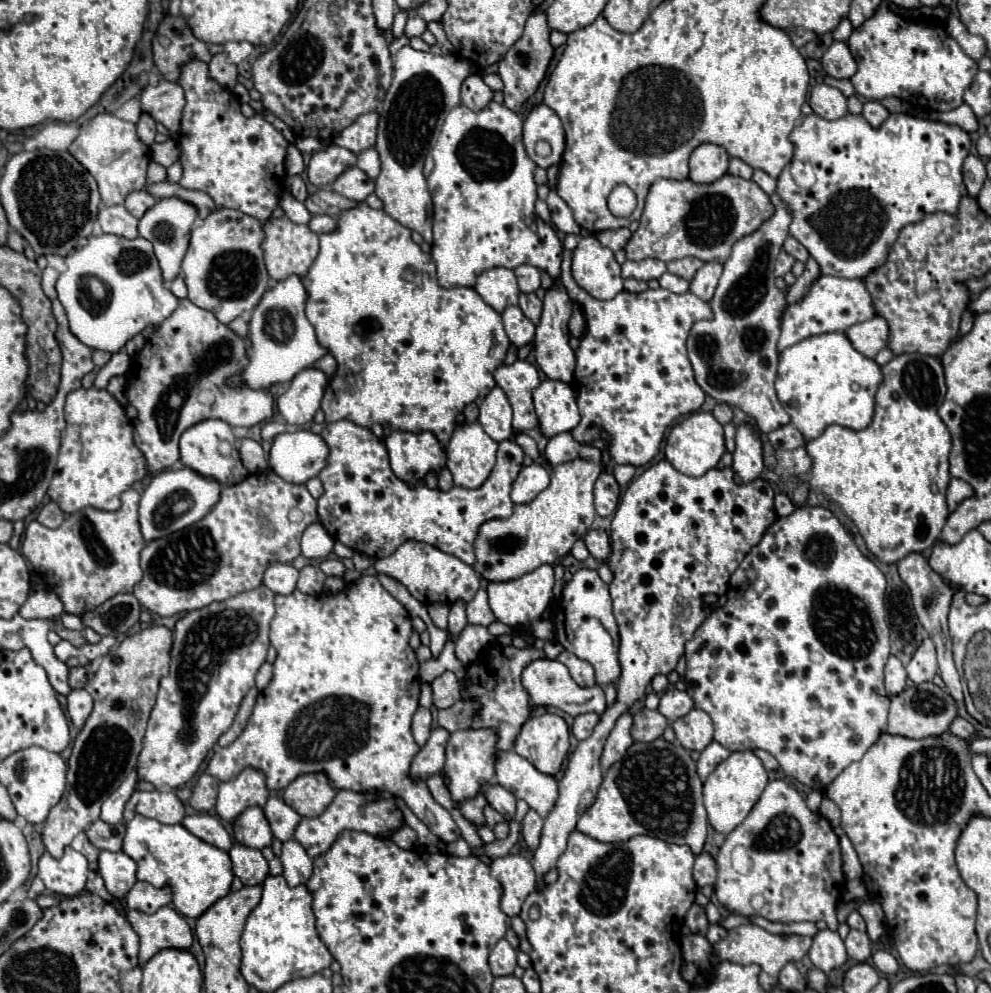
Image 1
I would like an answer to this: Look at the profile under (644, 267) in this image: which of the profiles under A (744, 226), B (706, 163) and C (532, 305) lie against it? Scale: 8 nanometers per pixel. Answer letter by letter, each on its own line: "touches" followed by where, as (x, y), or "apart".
A: touches (647, 257)
B: apart
C: apart

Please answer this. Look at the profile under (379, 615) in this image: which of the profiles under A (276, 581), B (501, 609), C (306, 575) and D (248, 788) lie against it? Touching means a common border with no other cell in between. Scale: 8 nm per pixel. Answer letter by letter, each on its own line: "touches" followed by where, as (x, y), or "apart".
A: touches (285, 594)
B: apart
C: touches (308, 593)
D: touches (253, 769)

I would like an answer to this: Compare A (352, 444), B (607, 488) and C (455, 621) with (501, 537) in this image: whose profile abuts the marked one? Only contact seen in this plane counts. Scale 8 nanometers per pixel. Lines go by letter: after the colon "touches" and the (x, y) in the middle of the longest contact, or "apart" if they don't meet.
A: touches (484, 523)
B: touches (593, 493)
C: apart

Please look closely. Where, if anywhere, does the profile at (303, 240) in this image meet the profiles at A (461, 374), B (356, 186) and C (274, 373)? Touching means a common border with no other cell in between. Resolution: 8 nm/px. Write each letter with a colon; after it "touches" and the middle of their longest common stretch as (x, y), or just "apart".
A: touches (315, 258)
B: apart
C: touches (288, 277)

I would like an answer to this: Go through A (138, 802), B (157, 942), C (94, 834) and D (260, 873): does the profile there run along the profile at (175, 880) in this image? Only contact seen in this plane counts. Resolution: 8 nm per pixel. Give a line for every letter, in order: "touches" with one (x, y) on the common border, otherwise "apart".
A: touches (151, 818)
B: touches (180, 913)
C: touches (123, 837)
D: touches (231, 863)

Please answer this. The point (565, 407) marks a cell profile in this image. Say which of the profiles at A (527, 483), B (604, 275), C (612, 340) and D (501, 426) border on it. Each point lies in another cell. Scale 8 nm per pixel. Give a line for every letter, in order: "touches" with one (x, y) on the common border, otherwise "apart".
A: apart
B: apart
C: touches (579, 415)
D: apart

